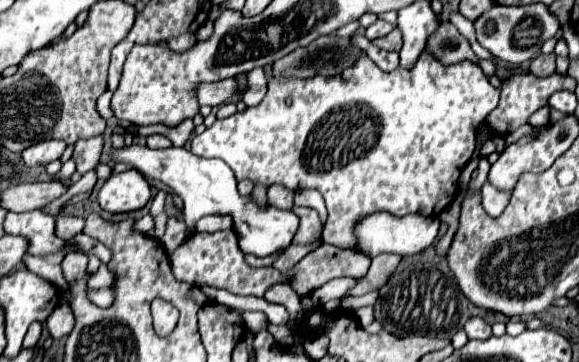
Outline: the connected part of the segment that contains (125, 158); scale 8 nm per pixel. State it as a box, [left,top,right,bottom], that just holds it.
[111,144,299,256]

